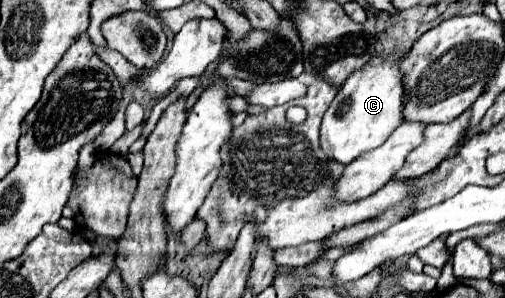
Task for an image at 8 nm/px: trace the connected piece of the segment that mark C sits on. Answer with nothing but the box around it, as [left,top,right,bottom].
[320,58,402,164]

